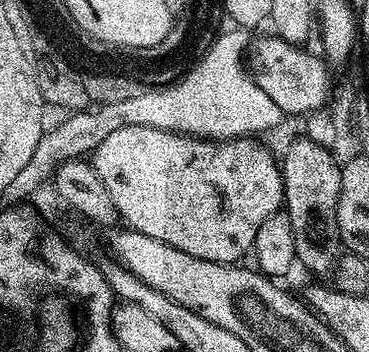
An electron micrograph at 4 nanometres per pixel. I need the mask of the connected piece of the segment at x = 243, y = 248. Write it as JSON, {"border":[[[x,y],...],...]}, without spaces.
{"border":[[[127,126],[118,128],[94,152],[94,165],[102,184],[106,184],[106,192],[116,205],[117,215],[124,218],[131,229],[142,232],[146,236],[154,236],[154,240],[162,240],[162,244],[170,244],[174,248],[182,248],[190,256],[198,256],[202,260],[236,264],[241,261],[240,254],[247,255],[254,244],[256,230],[262,228],[262,220],[266,220],[272,214],[281,213],[282,210],[282,170],[279,165],[272,166],[272,154],[264,150],[260,140],[194,140],[190,134],[173,134],[161,132],[158,128],[146,128],[145,126]]]}

